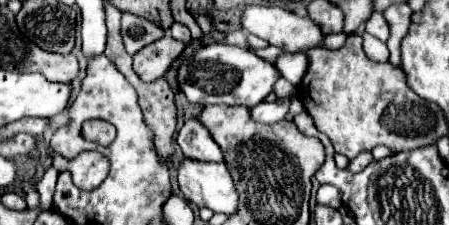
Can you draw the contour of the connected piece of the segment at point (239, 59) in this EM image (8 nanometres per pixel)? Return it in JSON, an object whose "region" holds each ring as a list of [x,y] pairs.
{"region":[[[210,42],[198,46],[192,56],[182,60],[178,68],[178,86],[192,104],[240,104],[252,108],[272,92],[278,76],[280,72],[276,70],[276,66],[258,58],[252,50],[224,42]]]}

